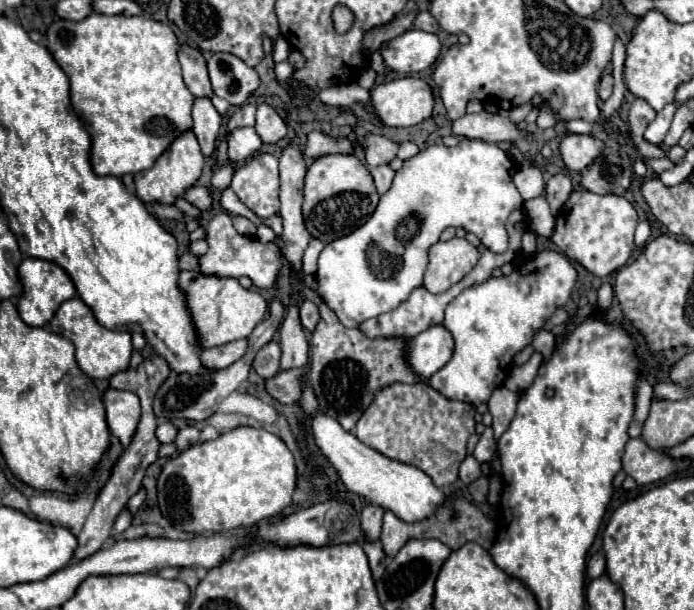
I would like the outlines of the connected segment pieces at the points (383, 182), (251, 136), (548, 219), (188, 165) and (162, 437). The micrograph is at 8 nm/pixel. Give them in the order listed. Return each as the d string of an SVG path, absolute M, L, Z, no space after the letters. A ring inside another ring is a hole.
M381 165L381 167L371 167L369 169L373 181L375 181L375 187L377 187L377 193L383 195L389 191L391 187L391 181L395 177L395 171L389 167L389 165Z
M237 127L227 133L225 141L229 145L231 161L245 161L251 153L257 153L263 145L255 127Z
M535 197L531 201L523 203L523 213L527 217L529 227L537 233L537 235L553 235L553 227L555 227L555 217L549 209L549 203L545 201L545 197Z
M185 131L181 133L167 149L165 153L155 161L155 165L147 171L139 171L135 175L135 189L137 189L137 197L143 203L153 203L153 201L161 201L161 203L169 203L173 205L177 197L183 197L183 193L197 183L201 169L205 165L205 157L201 155L201 147L197 143L197 137L193 135L193 131Z
M161 423L159 427L157 427L157 439L161 441L161 443L173 443L175 441L175 437L177 437L177 427L173 425L173 423Z

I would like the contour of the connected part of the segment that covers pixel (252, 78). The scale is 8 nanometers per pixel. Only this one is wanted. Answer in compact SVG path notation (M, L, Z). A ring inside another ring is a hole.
M213 53L207 61L213 93L231 105L243 105L259 87L259 75L231 53Z

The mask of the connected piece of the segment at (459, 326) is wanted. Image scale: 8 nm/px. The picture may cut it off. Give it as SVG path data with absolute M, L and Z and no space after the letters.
M543 249L513 269L511 275L489 277L485 283L461 291L447 305L443 321L455 339L455 353L449 363L431 377L429 385L449 399L473 403L475 407L485 403L505 381L513 357L531 345L535 333L559 307L565 307L575 281L577 271L567 255Z

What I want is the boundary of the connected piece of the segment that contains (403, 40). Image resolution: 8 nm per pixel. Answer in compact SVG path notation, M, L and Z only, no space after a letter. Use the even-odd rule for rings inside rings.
M409 29L395 39L383 41L379 51L387 69L397 73L419 73L437 61L441 43L433 33Z

